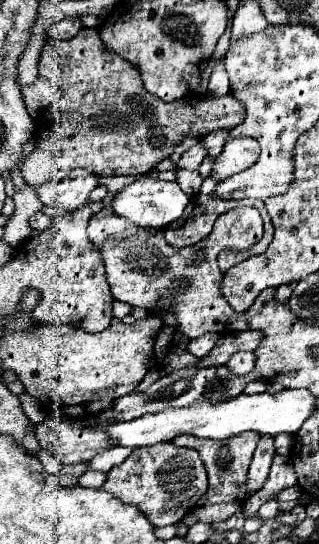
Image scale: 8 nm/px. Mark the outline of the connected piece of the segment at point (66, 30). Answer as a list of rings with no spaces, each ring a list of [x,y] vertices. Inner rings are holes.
[[[64,17],[60,23],[56,23],[50,29],[50,37],[56,41],[66,41],[76,37],[76,33],[82,29],[82,19],[80,17]]]

